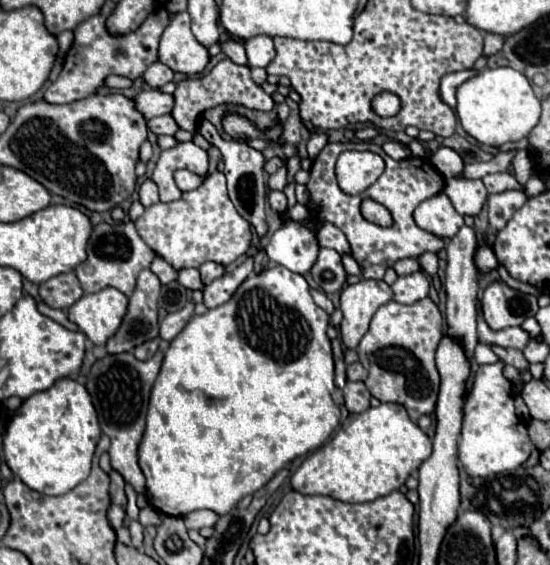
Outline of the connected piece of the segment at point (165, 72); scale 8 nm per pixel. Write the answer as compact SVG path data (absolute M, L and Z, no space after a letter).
M154 62L146 72L144 72L144 80L150 88L160 88L166 82L172 82L172 70L168 66L164 66L162 62Z

